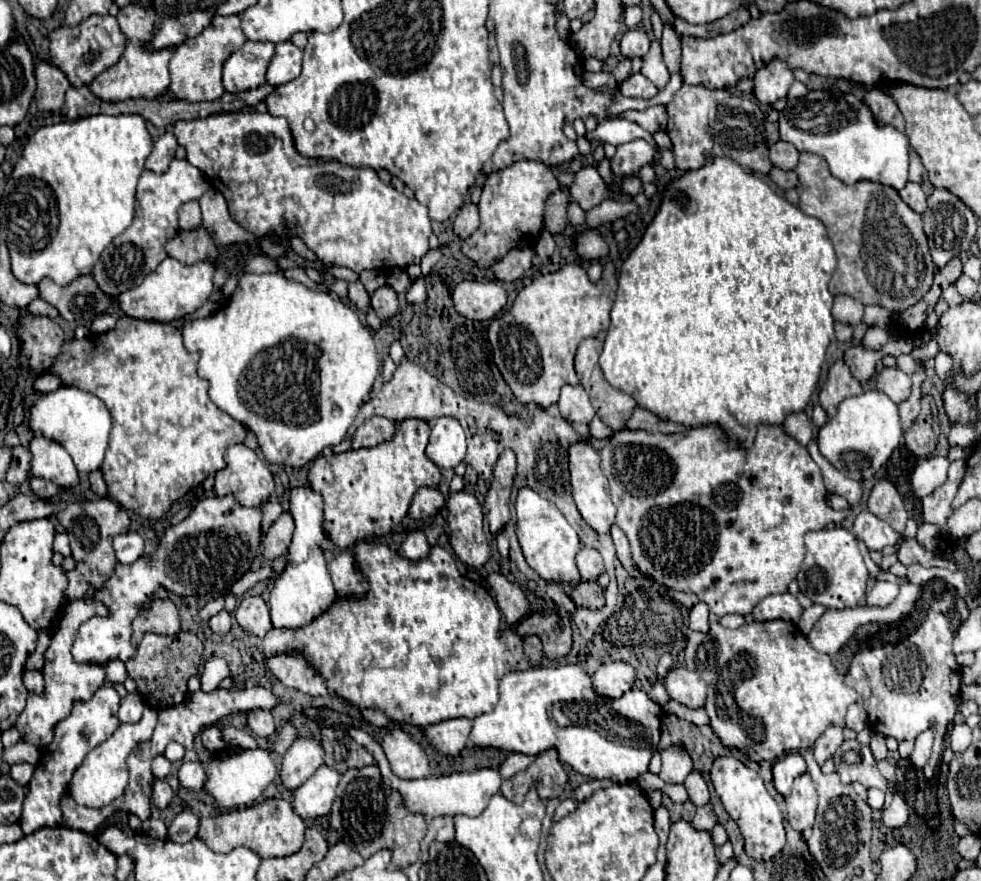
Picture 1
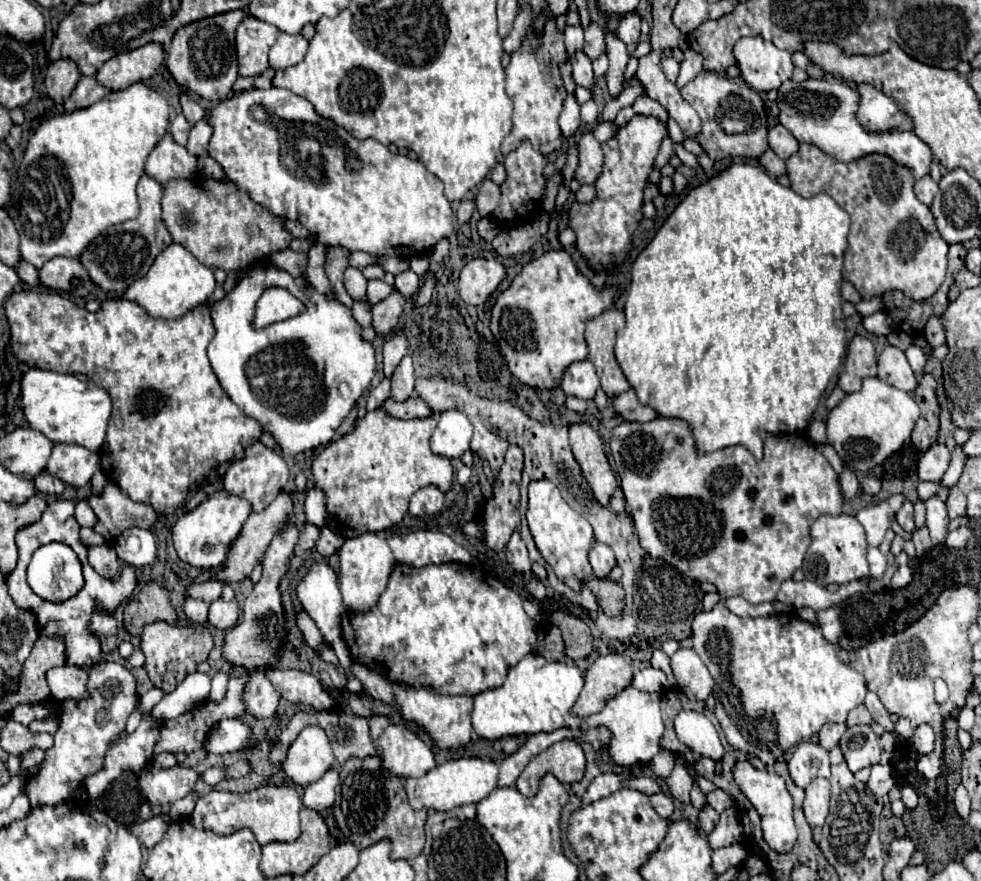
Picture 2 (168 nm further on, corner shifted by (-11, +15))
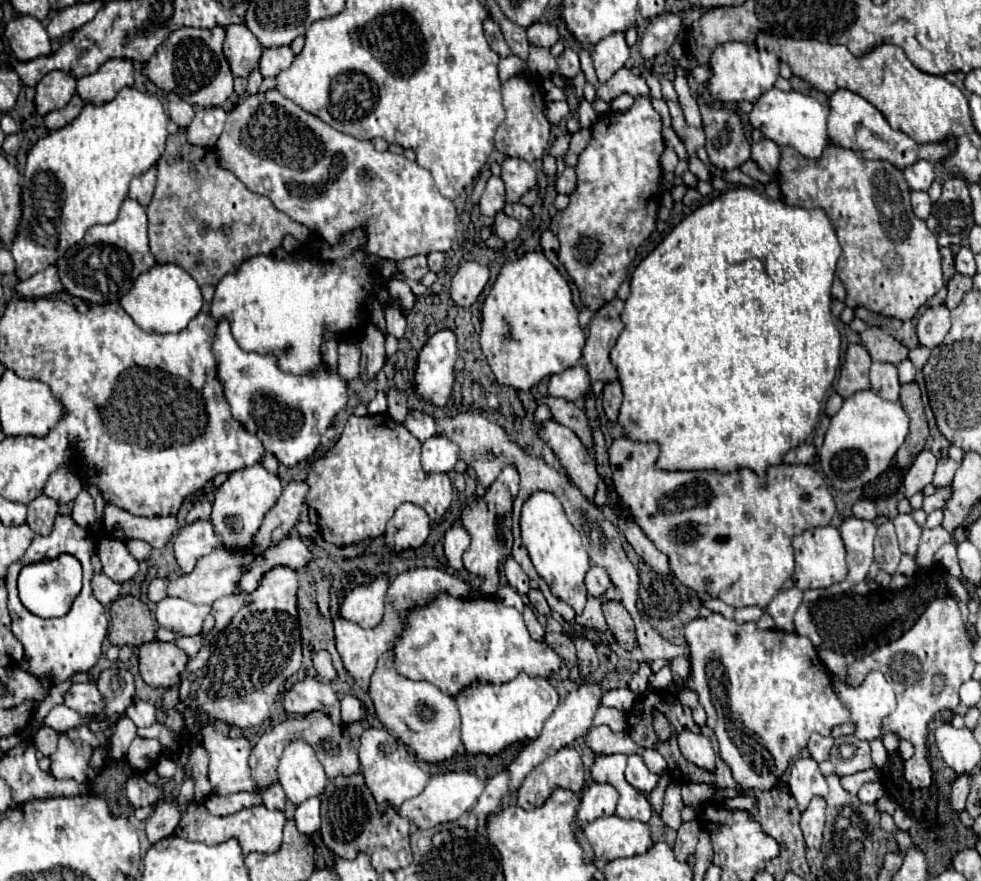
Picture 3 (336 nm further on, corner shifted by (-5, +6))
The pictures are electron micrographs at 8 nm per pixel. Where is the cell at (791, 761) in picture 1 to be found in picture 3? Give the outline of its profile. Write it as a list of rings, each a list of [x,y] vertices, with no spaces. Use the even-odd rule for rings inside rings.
[[[808,757],[808,759],[796,759],[790,767],[790,775],[788,775],[788,785],[790,785],[790,793],[798,803],[798,809],[804,811],[810,803],[812,797],[820,795],[826,797],[828,795],[828,785],[824,775],[818,769],[818,763]]]

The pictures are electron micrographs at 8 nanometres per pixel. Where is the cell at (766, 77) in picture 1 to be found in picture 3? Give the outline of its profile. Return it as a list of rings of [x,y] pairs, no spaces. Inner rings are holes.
[[[724,43],[714,49],[708,61],[712,77],[706,81],[706,89],[714,101],[720,103],[738,103],[738,101],[758,101],[762,93],[774,87],[778,77],[778,57],[770,51],[760,51],[746,43]]]

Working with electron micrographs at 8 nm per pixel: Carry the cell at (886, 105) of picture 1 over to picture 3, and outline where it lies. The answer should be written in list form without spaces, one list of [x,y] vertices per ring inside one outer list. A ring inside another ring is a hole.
[[[848,89],[834,91],[828,97],[828,109],[830,109],[830,115],[828,115],[830,139],[840,147],[852,149],[854,153],[858,153],[864,159],[882,159],[882,161],[892,163],[896,169],[906,169],[920,159],[930,161],[930,163],[942,163],[956,149],[954,137],[946,137],[944,141],[932,143],[932,145],[918,145],[906,133],[894,131],[888,125],[886,117],[874,105],[870,105],[864,97],[860,97],[854,91],[848,91]]]

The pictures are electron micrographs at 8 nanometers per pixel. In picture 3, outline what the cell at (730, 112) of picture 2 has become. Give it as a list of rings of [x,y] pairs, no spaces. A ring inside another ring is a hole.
[[[700,103],[706,131],[706,151],[710,163],[720,171],[738,169],[750,159],[750,143],[744,137],[740,117],[728,109],[706,107]]]

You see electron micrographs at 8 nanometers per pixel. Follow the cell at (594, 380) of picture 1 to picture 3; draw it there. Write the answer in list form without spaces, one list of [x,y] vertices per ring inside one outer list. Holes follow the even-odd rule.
[[[616,297],[610,303],[606,303],[602,309],[598,309],[588,325],[588,339],[582,357],[584,357],[584,367],[592,381],[606,383],[618,377],[608,355],[618,335],[624,329],[624,323],[620,321],[622,309],[624,309],[624,301]]]

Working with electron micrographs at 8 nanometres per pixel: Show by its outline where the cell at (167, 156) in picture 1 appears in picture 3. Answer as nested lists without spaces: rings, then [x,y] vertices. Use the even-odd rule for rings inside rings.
[[[152,167],[150,171],[138,175],[136,179],[132,179],[130,183],[130,191],[128,197],[138,201],[140,205],[148,205],[152,201],[152,193],[154,193],[154,183],[156,183],[156,167]]]

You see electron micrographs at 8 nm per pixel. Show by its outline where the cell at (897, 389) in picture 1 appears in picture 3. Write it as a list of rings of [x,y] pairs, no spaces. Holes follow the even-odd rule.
[[[874,361],[870,367],[870,389],[888,401],[898,401],[900,383],[898,383],[898,369],[890,363]]]

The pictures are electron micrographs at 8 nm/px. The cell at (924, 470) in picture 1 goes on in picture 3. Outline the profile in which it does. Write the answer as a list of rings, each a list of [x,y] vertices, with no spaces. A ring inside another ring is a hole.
[[[920,451],[908,469],[904,477],[904,487],[906,487],[906,497],[912,497],[914,493],[922,491],[928,483],[932,483],[934,471],[936,471],[936,455],[932,451]]]

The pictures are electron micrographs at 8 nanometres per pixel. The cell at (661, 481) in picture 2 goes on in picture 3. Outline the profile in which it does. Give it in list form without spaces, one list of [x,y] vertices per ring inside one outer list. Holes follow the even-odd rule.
[[[628,437],[616,439],[608,449],[610,465],[614,469],[614,485],[622,501],[626,501],[634,521],[646,537],[670,557],[674,577],[686,587],[694,589],[698,595],[706,593],[734,607],[756,605],[766,609],[782,583],[792,577],[792,537],[812,527],[826,527],[836,511],[824,479],[810,465],[776,465],[770,467],[764,477],[750,469],[738,469],[734,473],[660,471],[654,467],[658,453],[658,443],[638,443]]]

